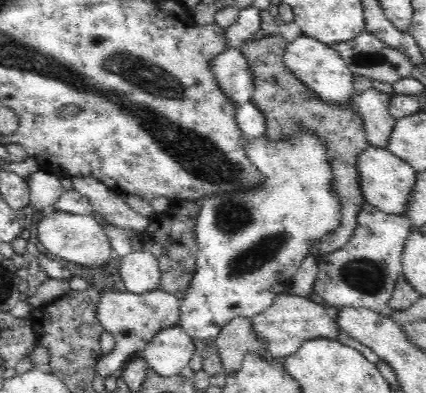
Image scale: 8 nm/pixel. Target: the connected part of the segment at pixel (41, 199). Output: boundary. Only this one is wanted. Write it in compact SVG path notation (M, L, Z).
M39 170L25 178L29 187L30 206L37 211L43 211L48 206L54 206L64 193L61 187L61 175L55 172Z

